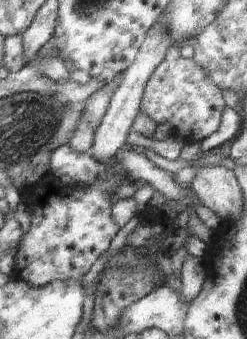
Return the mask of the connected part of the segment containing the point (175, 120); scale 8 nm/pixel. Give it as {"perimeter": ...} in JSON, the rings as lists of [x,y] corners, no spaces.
{"perimeter":[[[172,45],[148,80],[139,112],[148,115],[156,125],[169,124],[170,135],[178,135],[185,143],[190,143],[216,133],[226,107],[222,90],[212,83],[204,69],[194,59],[182,57],[179,45]]]}

